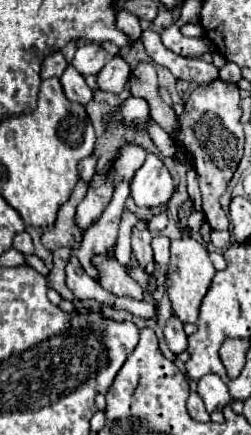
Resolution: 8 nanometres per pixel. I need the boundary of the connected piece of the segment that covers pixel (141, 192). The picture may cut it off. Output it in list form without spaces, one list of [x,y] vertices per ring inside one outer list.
[[[150,154],[142,168],[134,174],[132,182],[132,196],[136,206],[140,208],[154,208],[168,204],[172,192],[174,192],[174,180],[168,172],[168,168],[162,164],[162,160],[154,154]]]

